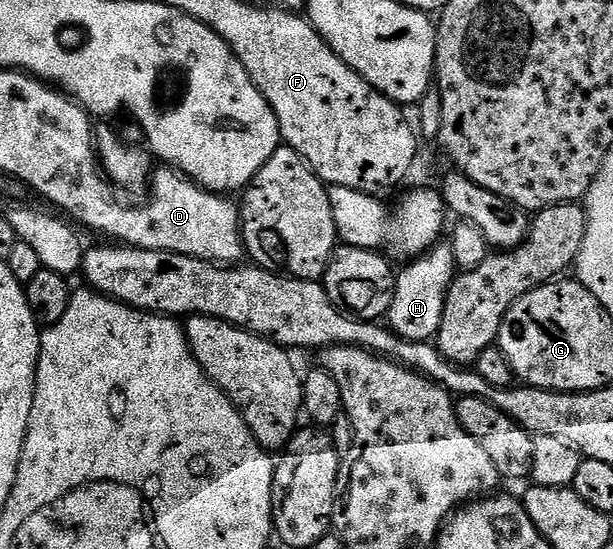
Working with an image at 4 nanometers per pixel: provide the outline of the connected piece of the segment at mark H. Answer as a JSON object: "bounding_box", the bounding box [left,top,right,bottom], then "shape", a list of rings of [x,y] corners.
{"bounding_box":[386,244,458,342],"shape":[[[437,244],[411,259],[404,271],[396,274],[396,287],[386,315],[387,325],[406,342],[432,342],[442,324],[444,301],[458,267],[451,245]]]}

